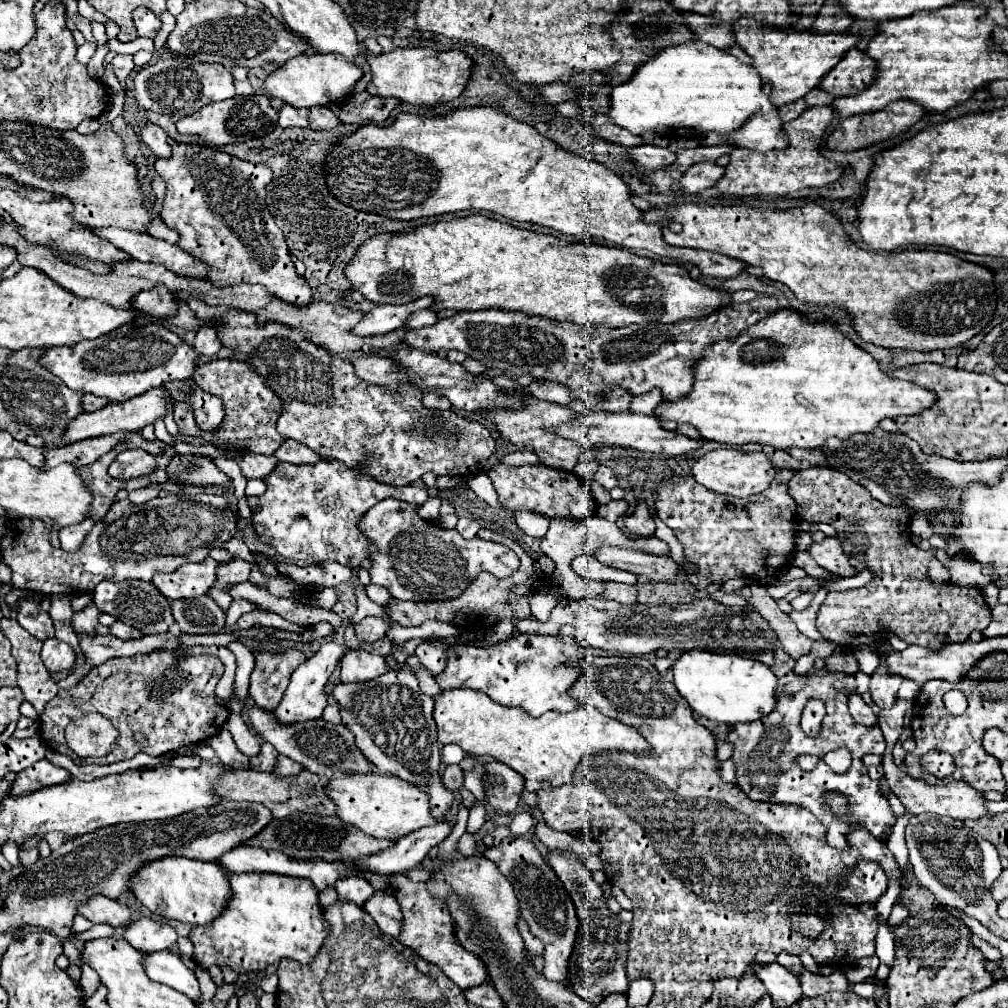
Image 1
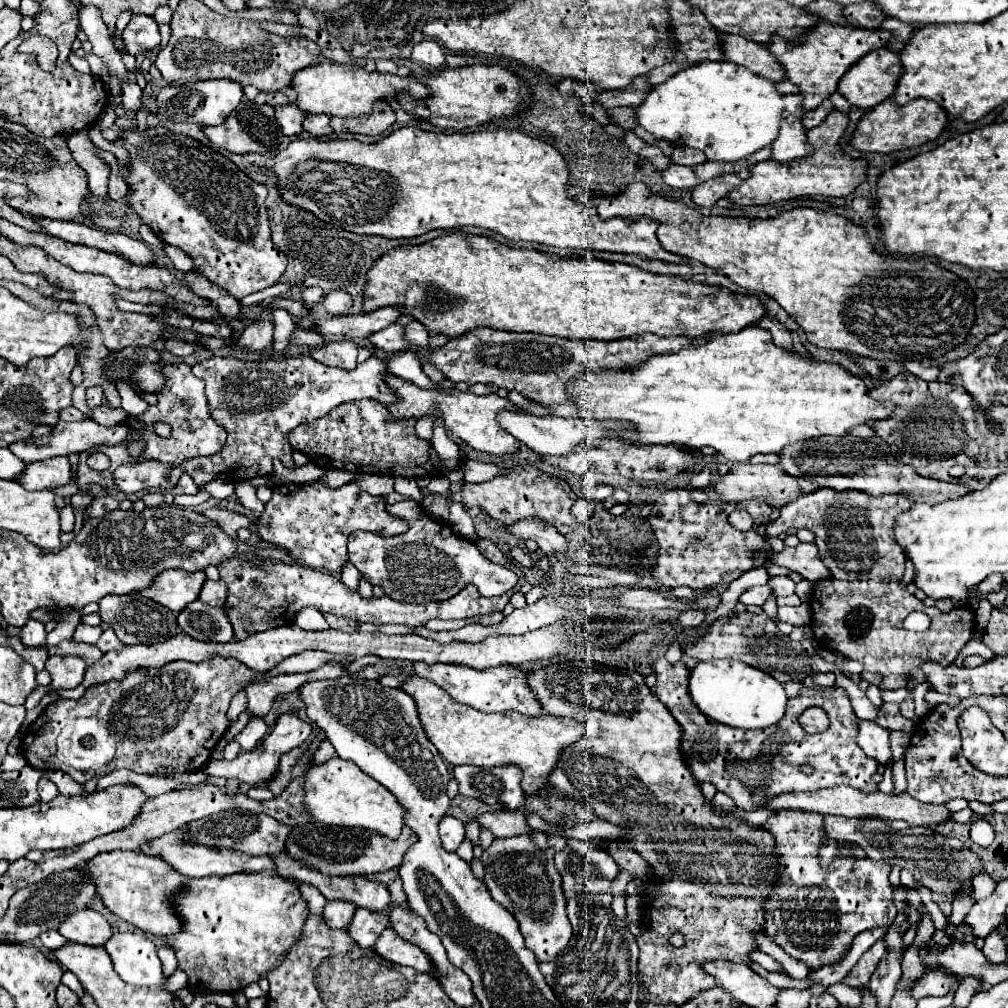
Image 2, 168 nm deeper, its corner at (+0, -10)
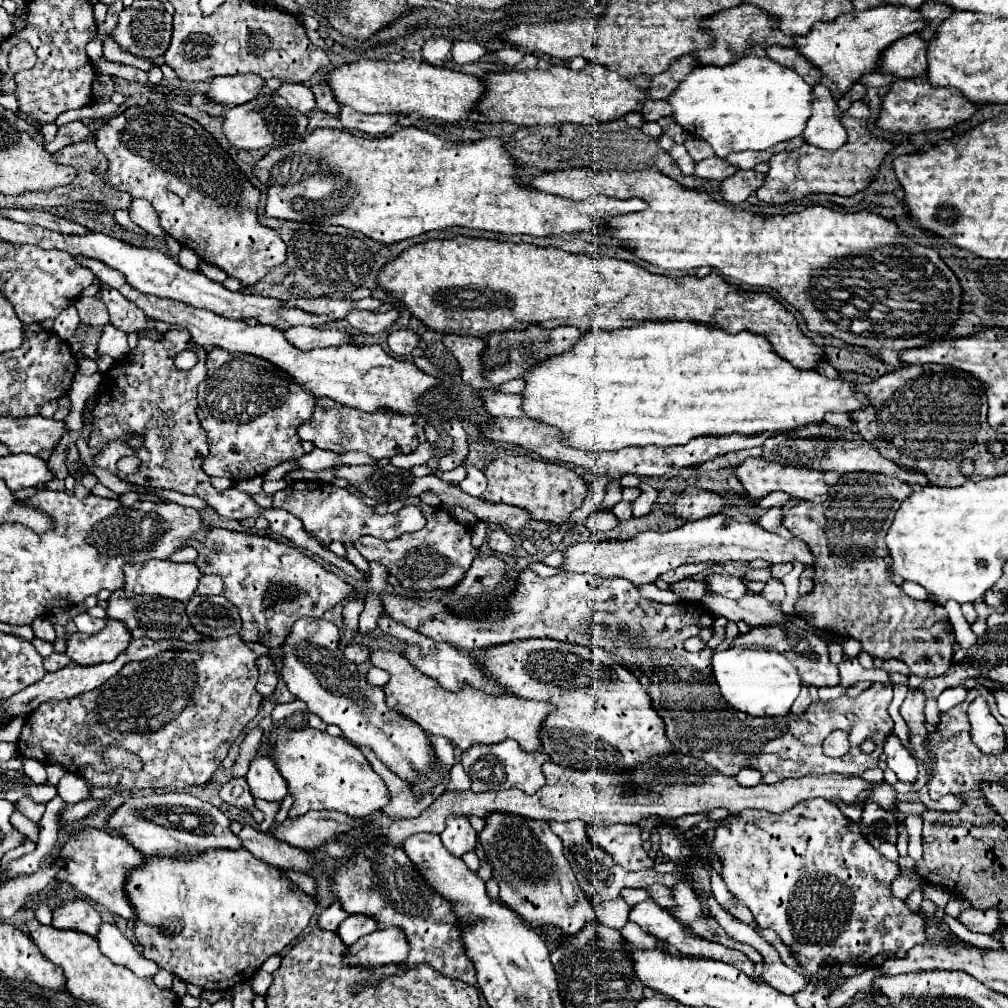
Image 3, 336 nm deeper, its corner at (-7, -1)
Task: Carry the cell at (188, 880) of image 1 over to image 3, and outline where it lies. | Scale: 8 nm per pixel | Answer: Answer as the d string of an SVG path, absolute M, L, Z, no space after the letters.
M81 830L71 836L71 840L63 846L61 858L65 858L65 868L57 874L59 882L67 882L91 900L103 904L113 914L119 914L123 918L135 918L137 912L129 902L129 896L125 892L127 876L131 870L145 864L147 856L137 850L133 844L123 840L123 836L111 836L105 830Z

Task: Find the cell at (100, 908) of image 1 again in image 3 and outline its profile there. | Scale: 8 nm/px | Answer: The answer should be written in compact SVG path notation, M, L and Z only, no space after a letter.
M77 898L53 910L53 928L59 930L81 930L97 936L101 922L101 914L87 900Z

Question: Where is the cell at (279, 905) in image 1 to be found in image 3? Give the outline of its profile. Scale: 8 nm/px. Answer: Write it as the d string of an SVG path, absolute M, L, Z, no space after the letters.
M245 848L235 850L235 852L203 852L203 856L199 856L199 860L163 860L163 858L151 856L151 858L147 858L147 864L143 864L143 868L137 868L135 872L131 872L131 876L127 880L127 892L129 892L127 896L129 896L131 904L135 904L135 912L139 912L139 916L135 918L135 922L137 922L135 936L137 936L139 944L143 946L143 954L147 958L155 960L155 964L159 964L159 968L165 968L171 974L179 976L183 982L195 984L201 990L215 990L215 992L231 990L237 984L243 984L245 980L249 980L267 958L271 958L273 954L279 954L307 928L307 924L313 918L315 908L317 908L317 902L309 894L299 890L283 870L265 864L263 860L255 858Z

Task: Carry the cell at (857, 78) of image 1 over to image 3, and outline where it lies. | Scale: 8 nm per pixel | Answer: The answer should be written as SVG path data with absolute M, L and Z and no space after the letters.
M909 34L887 48L879 60L877 72L895 78L919 78L927 70L927 42L917 34Z

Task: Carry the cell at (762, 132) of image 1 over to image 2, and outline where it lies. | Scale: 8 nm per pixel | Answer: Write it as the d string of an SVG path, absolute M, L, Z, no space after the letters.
M800 94L784 95L784 119L780 125L780 135L772 143L772 157L780 163L812 155L812 145L806 139L806 129L802 123L802 101L803 96Z

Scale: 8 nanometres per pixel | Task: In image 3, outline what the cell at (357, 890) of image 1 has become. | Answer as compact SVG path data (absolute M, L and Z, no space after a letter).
M333 902L327 910L323 910L323 914L319 916L319 926L323 930L337 930L339 924L347 918L349 914L343 910L341 902Z

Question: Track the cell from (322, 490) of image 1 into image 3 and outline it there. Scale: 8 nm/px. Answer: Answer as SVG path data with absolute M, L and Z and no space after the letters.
M289 482L287 488L273 494L273 508L283 508L299 518L305 532L315 536L323 546L329 546L331 542L355 542L365 534L381 540L393 540L405 532L415 532L425 526L425 518L417 506L403 506L395 514L381 516L361 500L361 494L327 482Z

